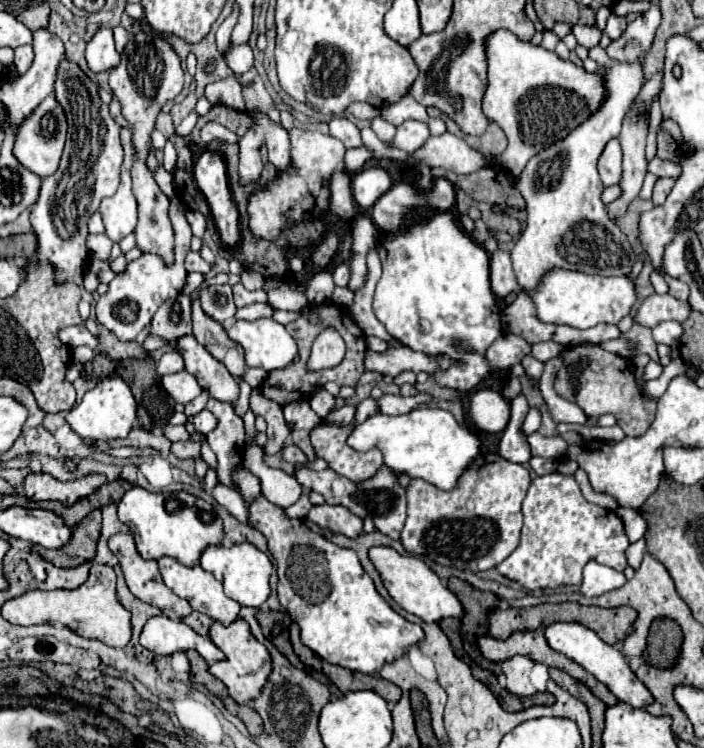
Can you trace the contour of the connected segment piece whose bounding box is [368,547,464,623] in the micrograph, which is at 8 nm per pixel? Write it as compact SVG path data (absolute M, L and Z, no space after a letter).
M372 547L370 549L370 561L374 563L376 571L380 573L386 591L390 597L408 613L418 615L426 623L436 623L442 617L462 617L462 605L456 599L456 595L444 587L438 579L438 575L418 557L414 555L400 555L392 547Z

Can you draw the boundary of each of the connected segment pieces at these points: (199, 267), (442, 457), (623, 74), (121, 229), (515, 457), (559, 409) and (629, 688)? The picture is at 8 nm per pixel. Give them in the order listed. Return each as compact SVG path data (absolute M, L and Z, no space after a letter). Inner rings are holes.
M190 251L188 255L186 255L186 271L190 273L190 271L198 271L198 273L208 273L212 269L212 265L210 263L206 263L202 257L200 257L200 253L198 251Z
M440 407L412 409L410 413L396 417L374 413L364 423L354 425L352 433L348 435L348 445L356 451L380 449L384 463L390 469L424 479L444 491L456 487L458 477L480 453L480 439L474 433L462 429L450 411Z
M600 45L590 49L590 59L604 67L604 83L608 91L606 101L566 139L534 155L516 181L516 187L524 195L528 211L526 229L510 251L514 273L522 291L534 291L534 287L538 287L544 275L552 269L572 269L586 275L608 277L626 275L636 263L632 245L618 229L618 225L610 221L606 205L600 201L604 185L598 177L596 161L604 145L612 137L618 137L630 103L642 89L642 61L636 61L636 65L620 65L608 59L606 51ZM558 155L562 155L564 159L562 167L540 167L544 161L552 161Z
M122 128L120 139L124 145L124 163L122 163L122 181L116 191L116 195L102 199L100 203L100 213L106 225L106 235L112 241L120 241L128 233L134 231L138 213L136 213L136 199L132 193L132 179L130 179L130 169L134 163L134 149L128 143L131 131L128 128Z
M518 395L510 405L512 405L512 417L510 417L510 421L502 433L498 453L508 461L528 463L530 447L526 443L526 435L522 433L522 423L526 413L530 411L530 407L528 407L524 395Z
M556 357L556 359L550 359L544 367L544 373L538 381L538 387L542 391L542 397L548 405L548 411L552 415L552 419L556 421L556 424L565 423L565 424L580 424L584 425L587 421L587 416L580 409L580 407L562 397L556 395L552 383L554 383L554 377L556 377L556 371L558 367L562 365L562 359Z
M552 623L550 627L544 629L544 635L546 635L546 641L552 649L556 649L558 653L566 655L568 659L576 661L580 667L584 667L588 673L592 673L598 681L602 681L620 701L632 705L632 707L646 707L648 703L652 703L652 693L644 687L642 681L638 681L638 677L632 673L632 669L628 667L624 655L604 643L592 629L580 625L580 623Z

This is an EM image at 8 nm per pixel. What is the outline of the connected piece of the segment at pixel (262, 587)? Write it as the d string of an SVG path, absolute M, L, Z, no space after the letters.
M238 543L238 545L210 545L204 549L202 557L200 557L200 567L210 571L216 579L220 579L224 583L224 593L238 601L240 605L246 607L260 607L268 595L270 595L270 573L272 573L272 563L268 559L266 553L262 553L258 547L254 547L252 543Z

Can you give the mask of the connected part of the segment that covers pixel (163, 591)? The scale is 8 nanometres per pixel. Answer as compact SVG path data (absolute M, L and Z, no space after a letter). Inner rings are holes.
M116 533L108 539L108 547L110 551L118 557L120 561L120 567L122 567L122 573L126 577L126 585L128 589L144 603L150 603L150 605L156 605L166 617L170 619L184 619L186 615L190 615L190 603L182 597L178 597L172 589L168 589L160 577L160 571L158 571L158 563L156 561L146 561L140 557L140 553L136 551L136 545L134 545L134 539L130 533Z

